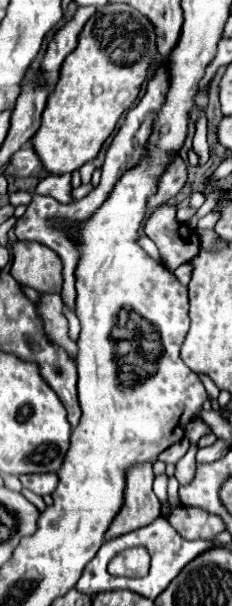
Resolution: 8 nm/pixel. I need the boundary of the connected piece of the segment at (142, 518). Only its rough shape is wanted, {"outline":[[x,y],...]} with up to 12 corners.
{"outline":[[152,464],[126,474],[120,514],[106,540],[142,528],[160,516]]}

